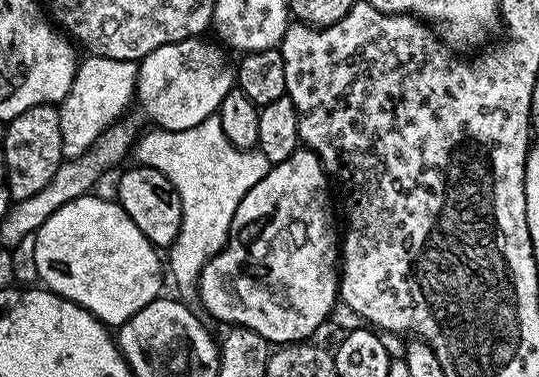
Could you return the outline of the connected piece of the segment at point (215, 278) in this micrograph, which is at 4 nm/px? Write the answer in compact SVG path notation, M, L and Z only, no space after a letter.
M305 148L294 150L292 156L288 156L288 160L271 165L264 180L260 180L260 184L256 184L256 188L252 188L248 196L244 196L244 200L240 200L236 208L236 216L232 216L230 239L221 252L212 256L208 264L204 264L202 275L199 276L196 283L198 298L202 301L203 308L212 317L228 322L227 324L255 330L269 344L302 344L313 339L310 337L321 328L322 321L329 316L330 309L334 306L334 301L337 303L340 298L340 234L337 229L334 231L334 210L330 207L329 185L331 186L331 183L328 181L326 169L322 167L314 153Z

